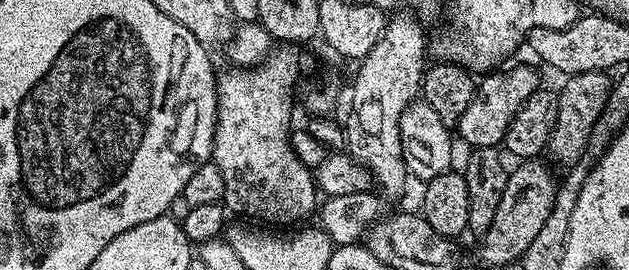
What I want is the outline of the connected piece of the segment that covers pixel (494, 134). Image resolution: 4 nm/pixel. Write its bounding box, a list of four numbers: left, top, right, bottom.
[458,64,538,149]

